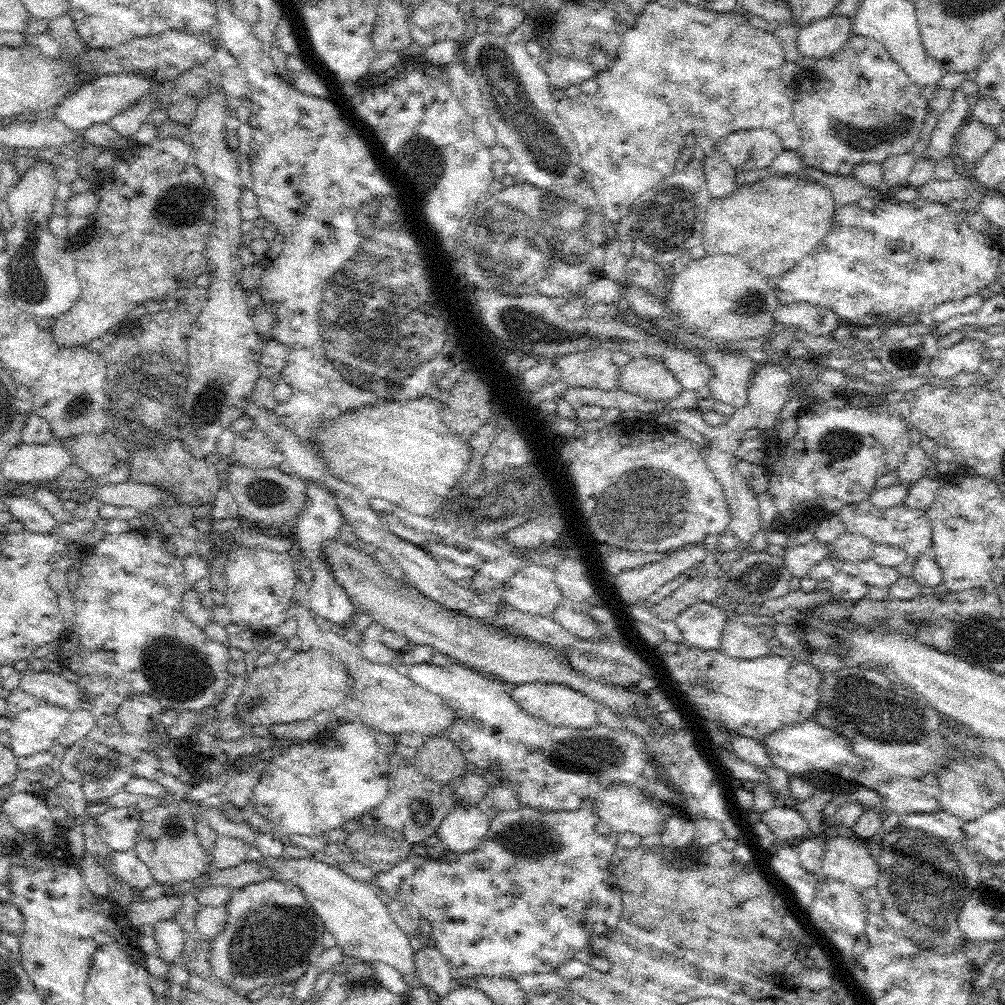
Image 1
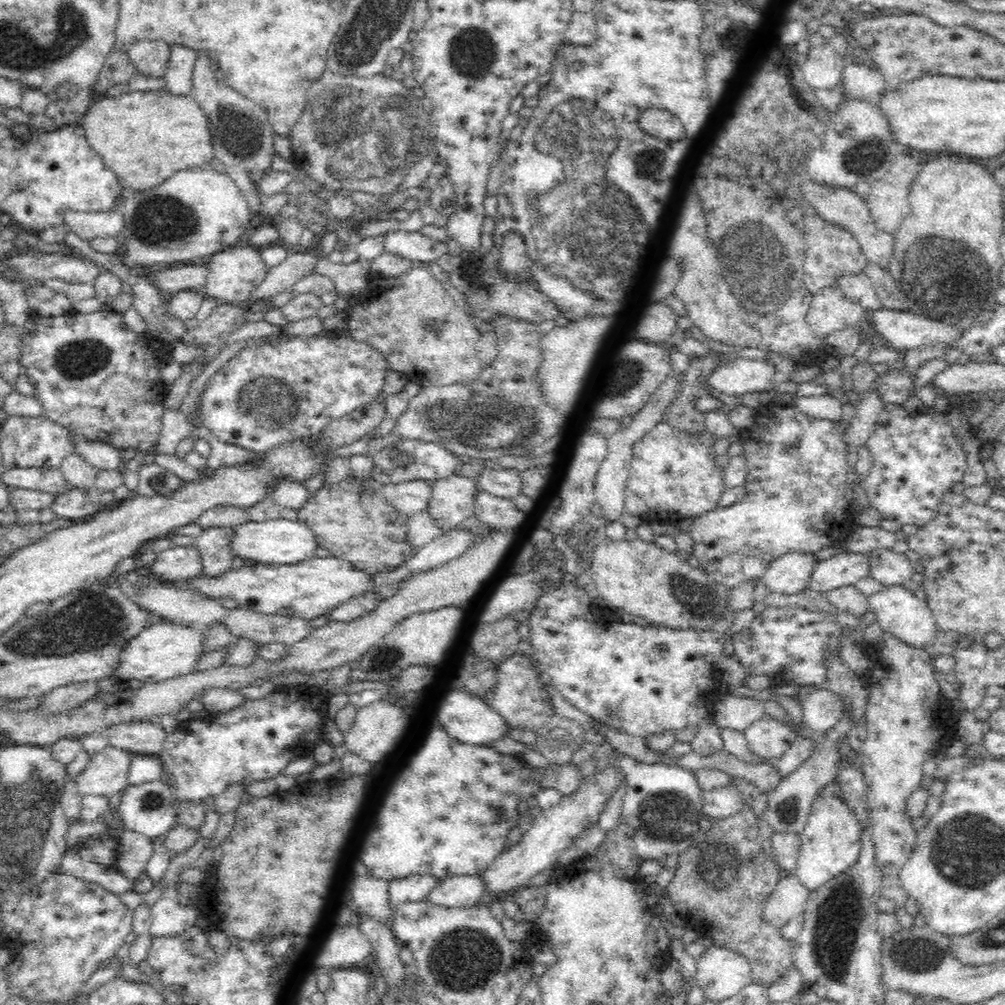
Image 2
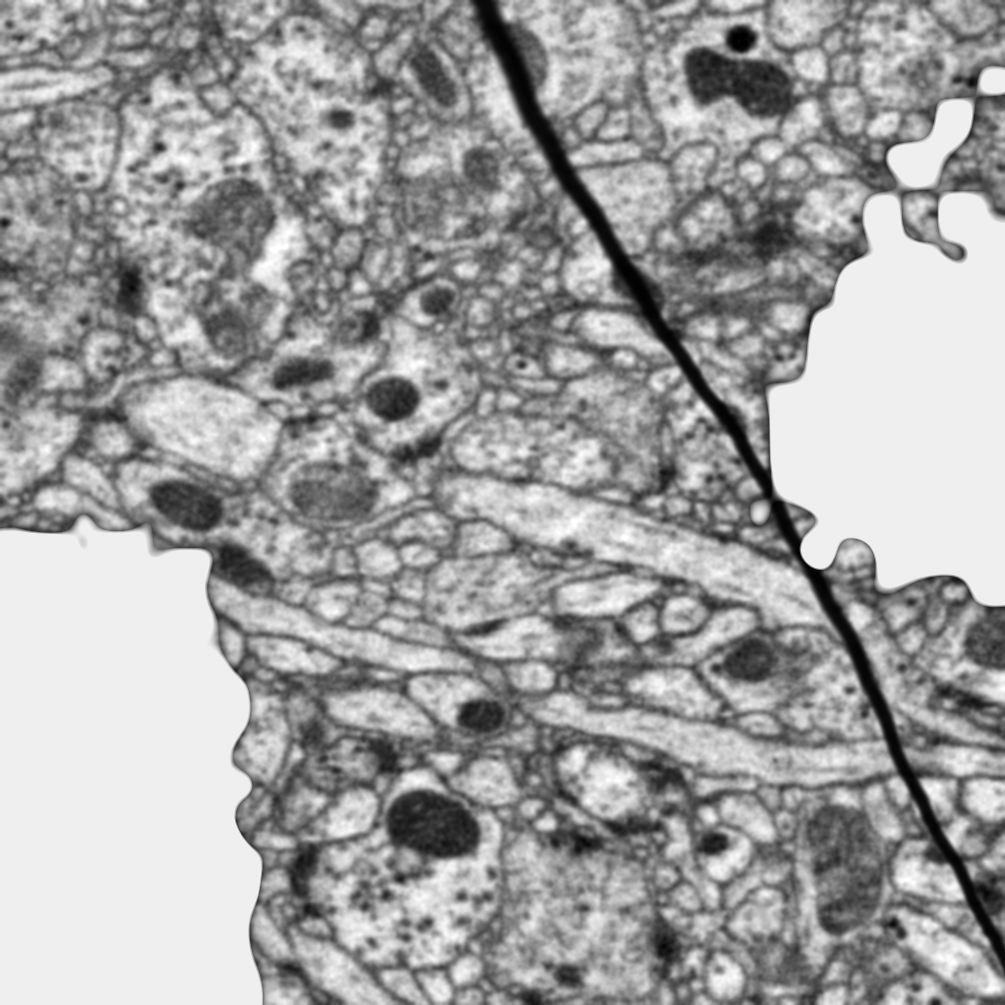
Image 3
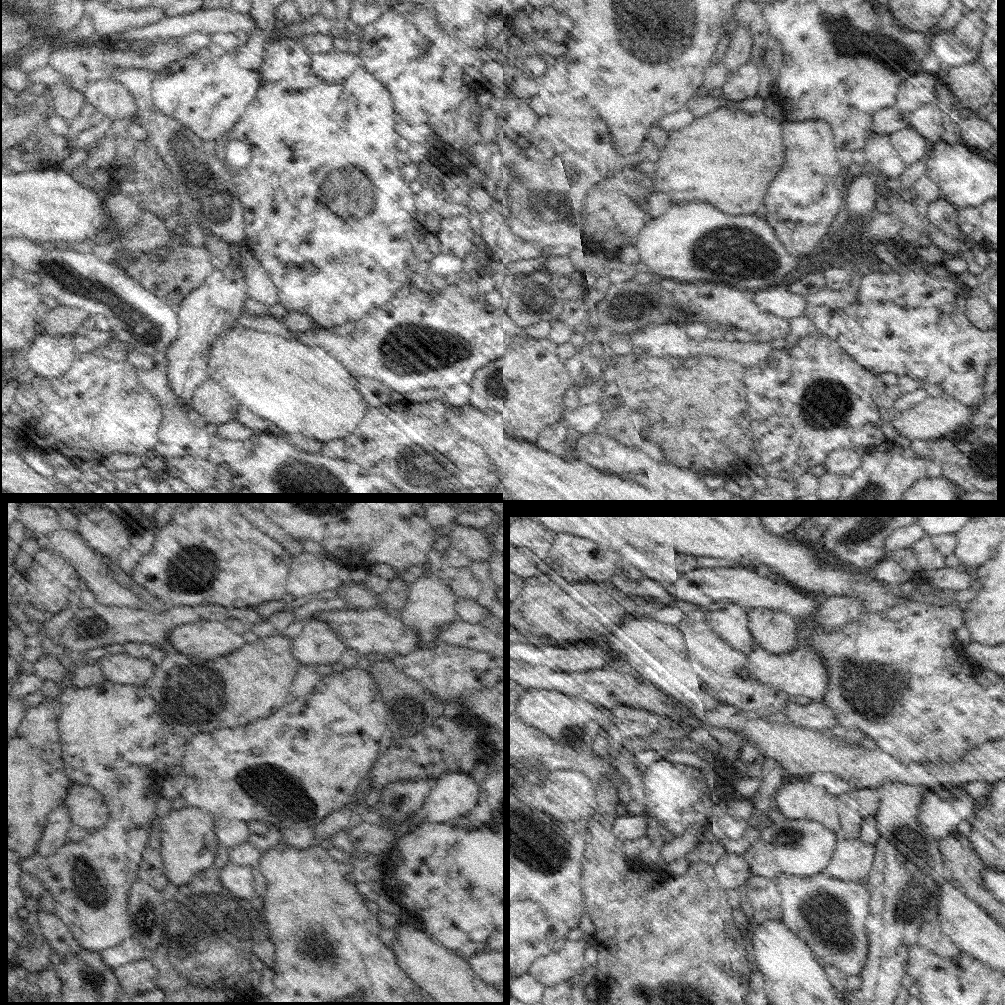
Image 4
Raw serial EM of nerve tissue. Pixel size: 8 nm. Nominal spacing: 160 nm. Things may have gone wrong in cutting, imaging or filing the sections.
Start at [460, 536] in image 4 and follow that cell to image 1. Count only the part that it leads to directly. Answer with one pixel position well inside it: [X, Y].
[529, 588]

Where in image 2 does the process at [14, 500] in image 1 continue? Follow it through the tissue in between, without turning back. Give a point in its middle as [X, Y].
[859, 430]

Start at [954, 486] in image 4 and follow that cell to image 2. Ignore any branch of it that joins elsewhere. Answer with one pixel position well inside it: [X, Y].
[50, 481]

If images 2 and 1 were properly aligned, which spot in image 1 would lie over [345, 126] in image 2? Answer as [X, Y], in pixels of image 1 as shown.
[554, 229]

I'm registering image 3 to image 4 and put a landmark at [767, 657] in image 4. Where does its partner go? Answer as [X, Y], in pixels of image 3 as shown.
[688, 660]

